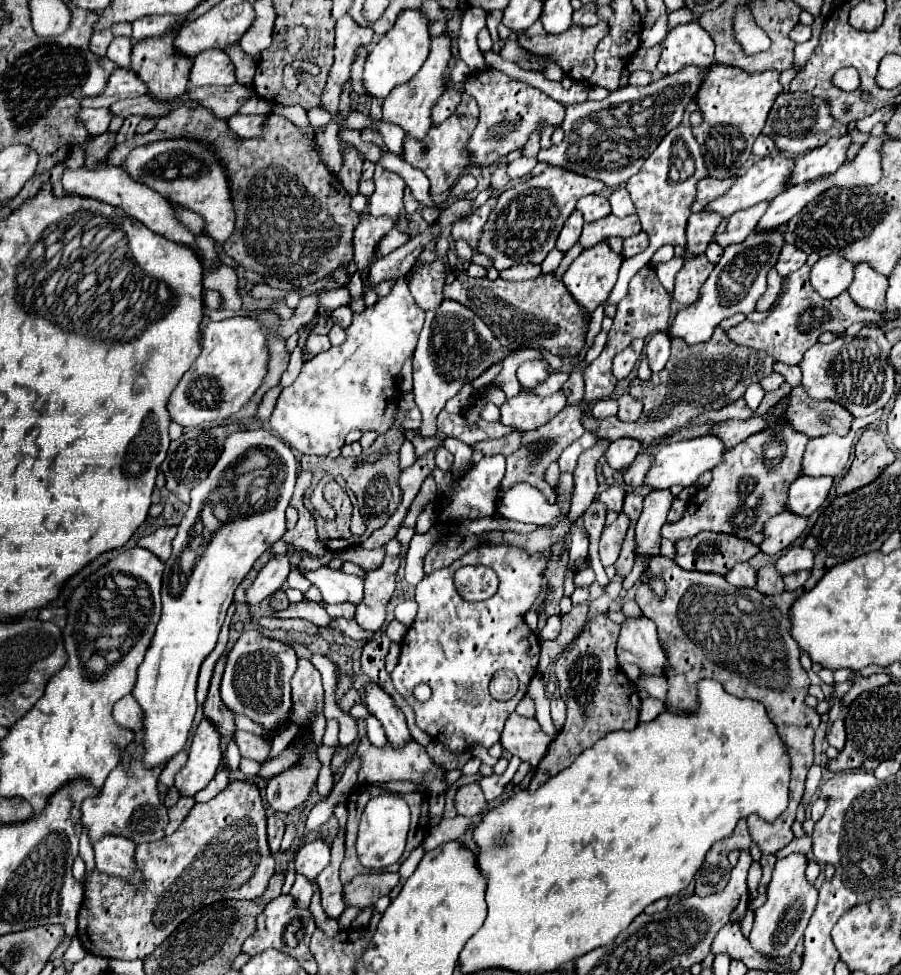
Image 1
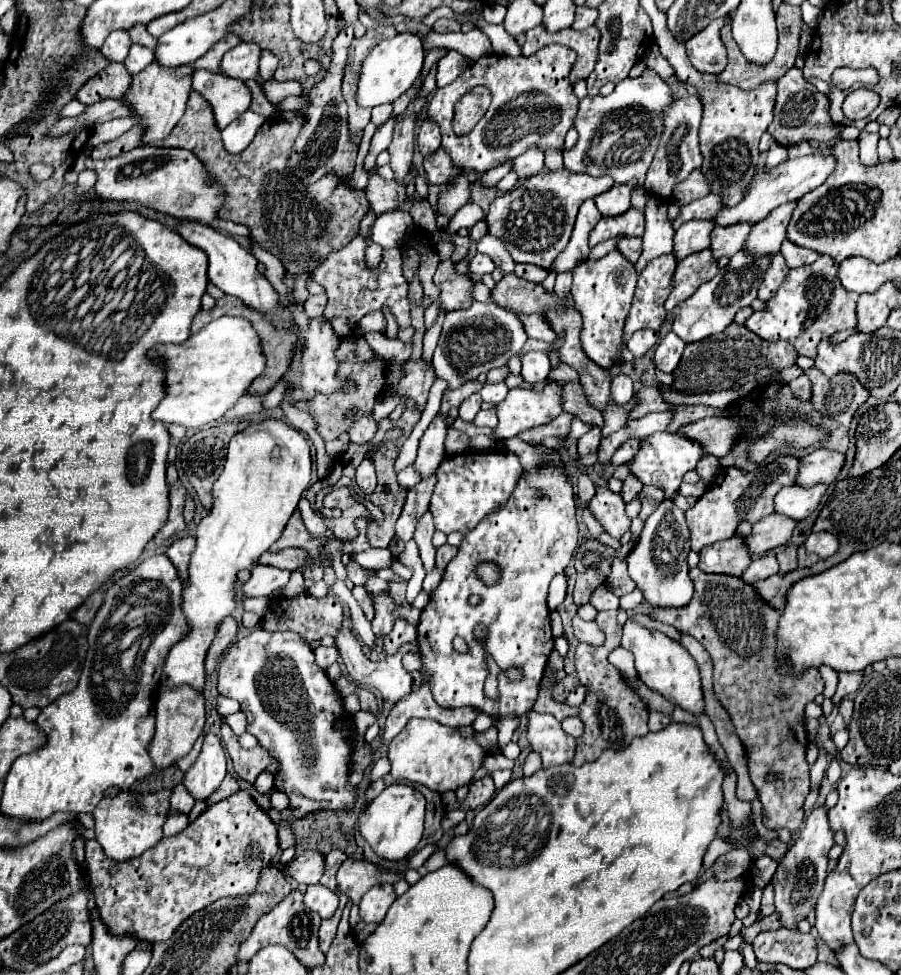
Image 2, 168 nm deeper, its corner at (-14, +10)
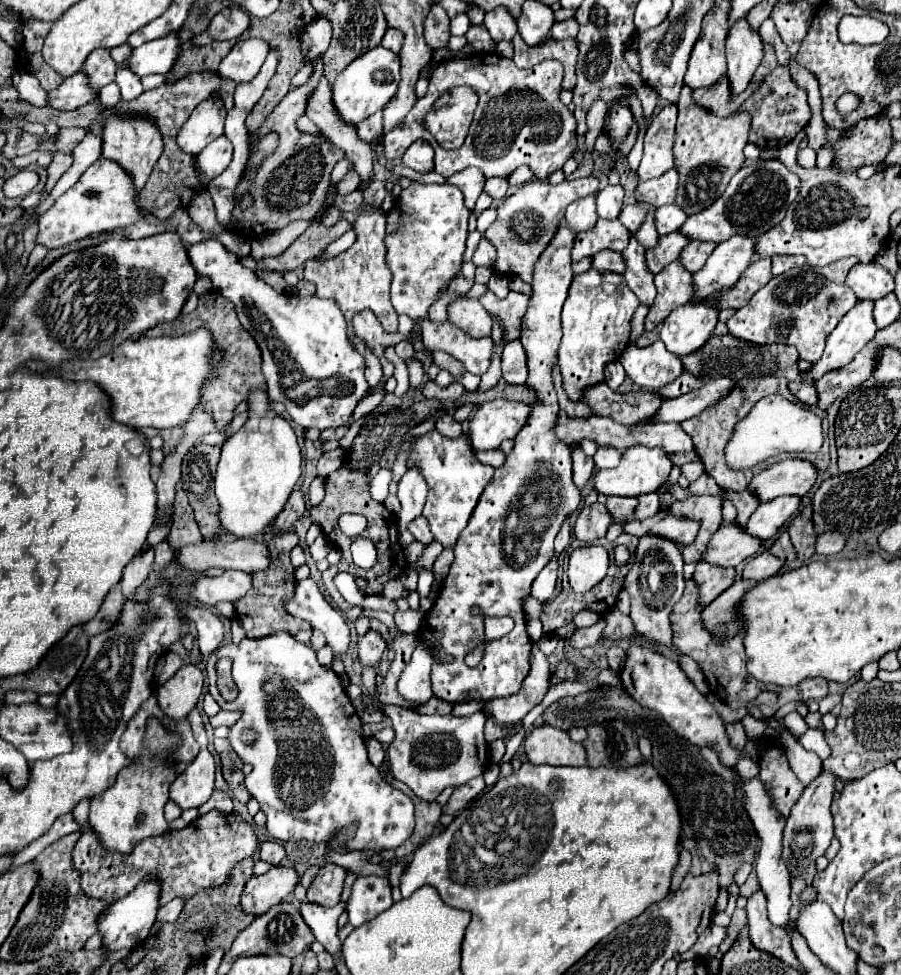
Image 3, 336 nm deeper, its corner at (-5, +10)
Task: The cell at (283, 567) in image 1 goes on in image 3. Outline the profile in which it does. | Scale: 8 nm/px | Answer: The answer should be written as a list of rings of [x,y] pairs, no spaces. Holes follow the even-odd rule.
[[[225,571],[219,577],[199,577],[191,583],[189,597],[201,605],[215,605],[219,601],[237,601],[251,587],[251,577],[243,571]]]

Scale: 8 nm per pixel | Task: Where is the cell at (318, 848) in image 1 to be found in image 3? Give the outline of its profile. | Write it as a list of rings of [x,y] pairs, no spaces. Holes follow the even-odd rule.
[[[271,867],[265,875],[249,879],[241,895],[241,911],[255,917],[267,913],[273,905],[281,903],[289,893],[293,893],[297,883],[299,875],[293,867]]]

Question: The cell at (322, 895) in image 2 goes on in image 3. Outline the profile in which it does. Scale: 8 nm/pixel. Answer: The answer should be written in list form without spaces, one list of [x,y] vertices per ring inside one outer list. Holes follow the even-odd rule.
[[[347,901],[340,902],[335,907],[321,907],[315,903],[301,903],[301,915],[315,939],[325,947],[325,951],[333,957],[341,957],[341,941],[337,937],[337,917],[347,908]]]

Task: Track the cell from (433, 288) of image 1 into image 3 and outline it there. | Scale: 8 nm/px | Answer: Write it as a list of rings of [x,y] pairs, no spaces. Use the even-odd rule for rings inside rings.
[[[459,297],[449,305],[449,321],[465,329],[473,339],[491,337],[491,315],[483,309],[479,299]]]

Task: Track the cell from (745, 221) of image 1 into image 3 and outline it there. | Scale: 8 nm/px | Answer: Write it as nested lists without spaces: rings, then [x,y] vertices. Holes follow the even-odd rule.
[[[689,241],[689,243],[685,245],[685,249],[679,253],[679,261],[681,261],[681,265],[683,265],[689,273],[695,273],[695,271],[699,271],[699,269],[705,265],[707,257],[713,253],[715,247],[717,247],[715,243]]]

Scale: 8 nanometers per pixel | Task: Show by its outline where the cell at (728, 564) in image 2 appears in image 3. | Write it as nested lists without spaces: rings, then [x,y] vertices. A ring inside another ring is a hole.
[[[697,563],[695,575],[693,575],[695,583],[699,585],[699,605],[709,605],[715,597],[719,597],[727,587],[733,585],[735,581],[735,569],[729,567],[717,567],[717,565],[709,565],[709,563]]]

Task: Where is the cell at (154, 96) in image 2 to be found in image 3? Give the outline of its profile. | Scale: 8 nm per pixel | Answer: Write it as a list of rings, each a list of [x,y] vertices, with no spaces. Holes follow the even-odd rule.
[[[113,115],[107,119],[103,129],[103,151],[101,155],[105,159],[117,161],[127,173],[131,173],[135,195],[145,187],[149,173],[153,171],[153,165],[163,153],[163,139],[159,129],[153,125],[153,121],[147,121],[145,117],[121,117]]]

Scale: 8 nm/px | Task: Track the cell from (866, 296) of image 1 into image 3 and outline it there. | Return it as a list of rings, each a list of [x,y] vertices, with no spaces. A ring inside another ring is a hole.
[[[859,301],[827,337],[823,357],[803,375],[803,379],[817,381],[825,373],[849,365],[849,361],[853,361],[853,357],[873,339],[875,331],[873,301]]]

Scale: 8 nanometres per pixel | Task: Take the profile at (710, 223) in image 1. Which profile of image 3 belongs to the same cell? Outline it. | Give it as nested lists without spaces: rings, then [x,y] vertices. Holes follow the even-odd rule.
[[[679,231],[659,237],[657,245],[655,245],[655,247],[649,247],[649,249],[645,251],[647,269],[649,269],[653,275],[659,273],[663,267],[667,267],[669,263],[673,263],[673,261],[679,257],[681,249],[683,249],[687,243],[689,243],[687,237],[681,235]]]

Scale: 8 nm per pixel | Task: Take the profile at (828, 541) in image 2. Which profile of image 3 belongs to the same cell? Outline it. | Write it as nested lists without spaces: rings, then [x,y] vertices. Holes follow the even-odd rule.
[[[827,531],[817,537],[817,555],[821,557],[831,557],[843,551],[847,539],[839,531]]]

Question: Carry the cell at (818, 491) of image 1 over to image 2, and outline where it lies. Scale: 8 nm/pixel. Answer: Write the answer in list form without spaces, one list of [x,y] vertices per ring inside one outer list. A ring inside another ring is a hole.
[[[802,485],[784,487],[776,497],[776,513],[802,521],[816,511],[824,493],[826,493],[826,485],[814,485],[810,489],[802,489]]]

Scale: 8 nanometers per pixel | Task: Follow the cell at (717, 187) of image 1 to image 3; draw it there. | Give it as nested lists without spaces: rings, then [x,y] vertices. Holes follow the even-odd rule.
[[[669,169],[663,177],[657,177],[653,181],[639,181],[635,187],[635,199],[653,207],[669,205],[677,193],[677,181],[679,173],[675,169]]]

